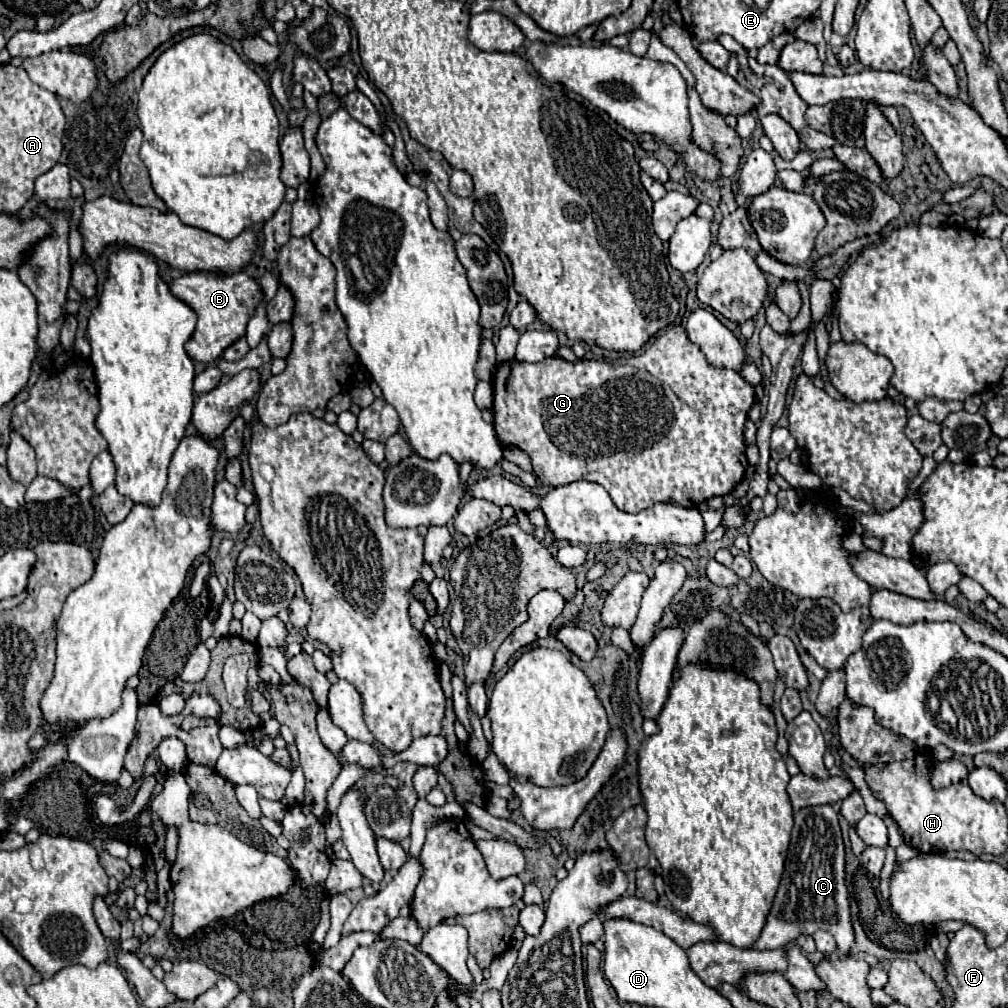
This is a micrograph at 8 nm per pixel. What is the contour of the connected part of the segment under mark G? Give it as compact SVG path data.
M681 325L667 327L655 341L649 345L649 349L643 351L639 357L629 357L629 359L619 359L615 363L609 361L597 361L597 359L579 359L579 361L565 361L559 357L549 357L539 363L517 363L517 361L507 361L503 363L495 377L493 377L493 387L495 387L495 401L493 401L493 411L495 411L495 431L501 441L501 445L507 447L519 447L529 453L531 463L533 463L533 473L541 483L547 483L551 487L567 485L573 481L593 481L599 483L607 489L611 495L613 503L621 511L643 511L653 507L655 503L673 503L679 507L699 507L703 501L715 497L715 495L727 495L733 491L737 481L741 483L745 475L745 439L743 439L743 427L747 421L747 411L755 401L755 391L749 383L741 379L739 373L735 371L719 371L711 367L703 355L699 355L699 347L687 339L687 333Z

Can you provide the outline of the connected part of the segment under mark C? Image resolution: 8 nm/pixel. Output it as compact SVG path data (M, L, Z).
M831 805L803 807L795 811L785 873L767 917L767 925L753 949L779 949L795 941L799 935L811 935L817 929L829 931L835 937L841 955L851 951L855 931L851 925L849 891L845 887L845 847L837 813Z

